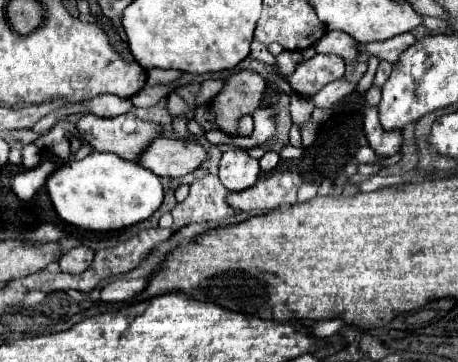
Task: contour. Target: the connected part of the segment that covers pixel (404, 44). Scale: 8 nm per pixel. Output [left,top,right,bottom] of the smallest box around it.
[361,32,417,62]

